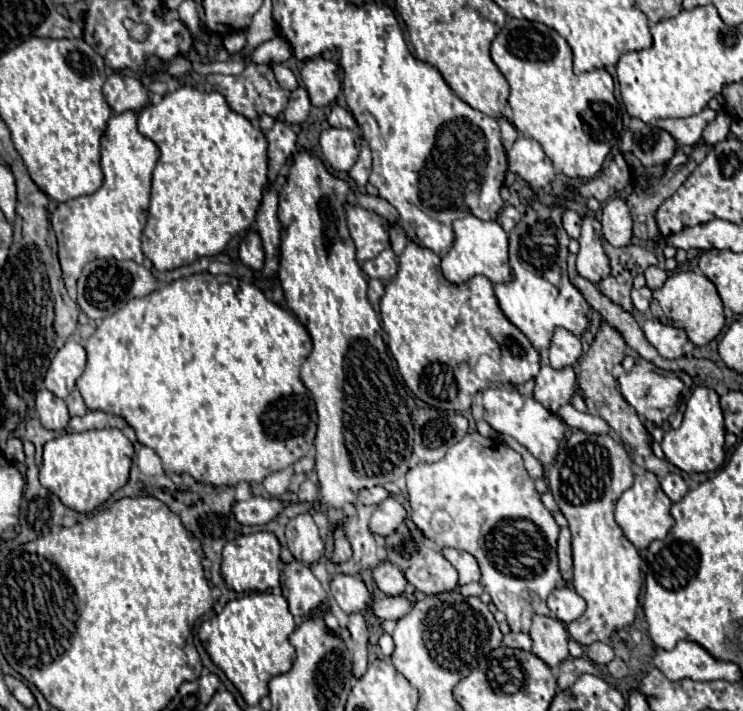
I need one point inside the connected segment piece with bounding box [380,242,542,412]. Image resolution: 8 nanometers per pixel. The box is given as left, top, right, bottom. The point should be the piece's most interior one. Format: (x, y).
(436, 331)

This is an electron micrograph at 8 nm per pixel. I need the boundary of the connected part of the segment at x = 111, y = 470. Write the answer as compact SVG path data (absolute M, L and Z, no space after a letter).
M102 428L88 432L66 432L44 444L44 462L40 482L50 492L56 492L64 506L76 512L90 512L104 504L118 488L128 482L134 446L118 428Z

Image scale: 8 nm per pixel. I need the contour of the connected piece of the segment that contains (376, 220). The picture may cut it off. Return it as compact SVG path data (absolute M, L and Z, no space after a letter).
M346 206L346 214L348 214L348 230L356 246L358 262L366 262L378 256L382 250L390 248L386 218L358 206Z

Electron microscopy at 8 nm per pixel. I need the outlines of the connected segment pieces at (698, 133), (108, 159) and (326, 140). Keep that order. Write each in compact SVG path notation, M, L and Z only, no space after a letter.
M709 107L704 108L700 114L696 116L688 116L688 118L666 118L666 120L660 120L658 126L662 126L664 130L668 130L676 140L678 144L682 146L692 146L696 144L696 140L702 138L702 130L712 122L717 116L717 113Z
M122 112L108 120L100 154L104 184L90 196L80 196L58 204L58 208L52 212L52 228L58 240L62 278L72 300L76 300L76 282L88 262L98 258L116 258L136 260L142 264L144 260L140 250L140 236L148 214L152 170L160 158L160 150L150 138L140 134L136 126L136 114Z
M342 128L324 130L320 136L320 148L328 164L334 170L344 170L344 172L348 172L354 166L360 154L356 134L352 130L342 130Z

